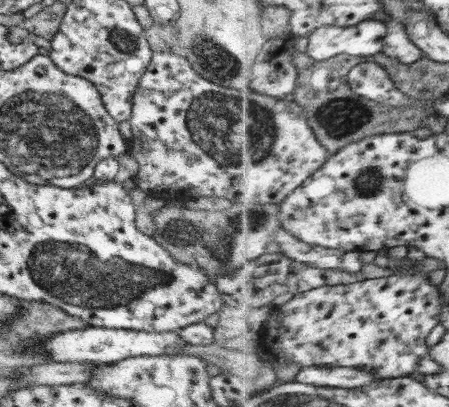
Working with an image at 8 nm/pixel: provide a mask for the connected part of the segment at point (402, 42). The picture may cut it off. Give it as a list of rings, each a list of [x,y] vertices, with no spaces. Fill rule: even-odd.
[[[391,18],[386,21],[388,33],[386,34],[386,43],[384,54],[399,59],[401,63],[413,65],[421,61],[426,53],[416,46],[412,36],[406,31],[406,25],[399,19]]]

